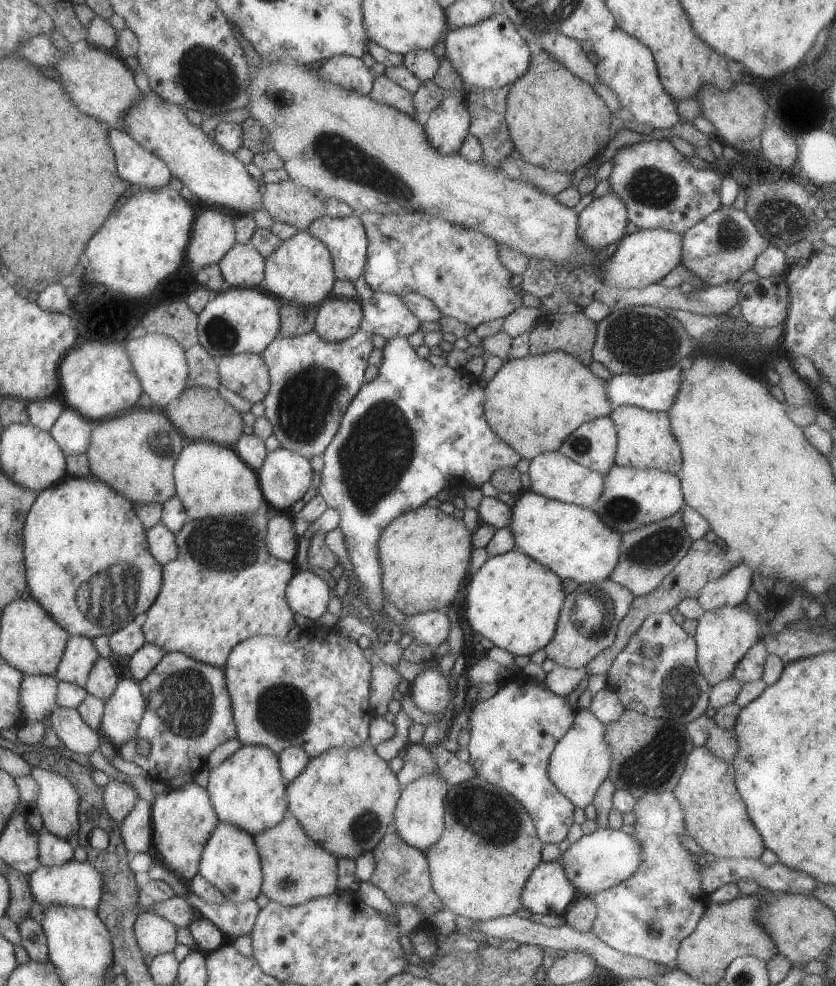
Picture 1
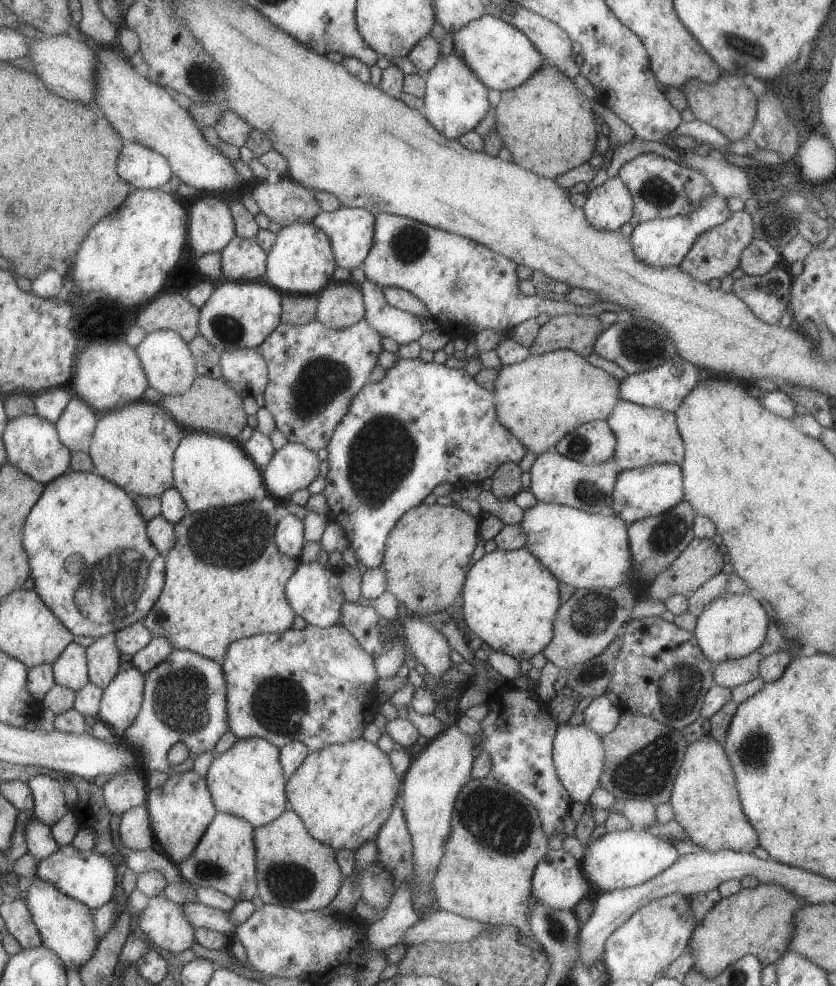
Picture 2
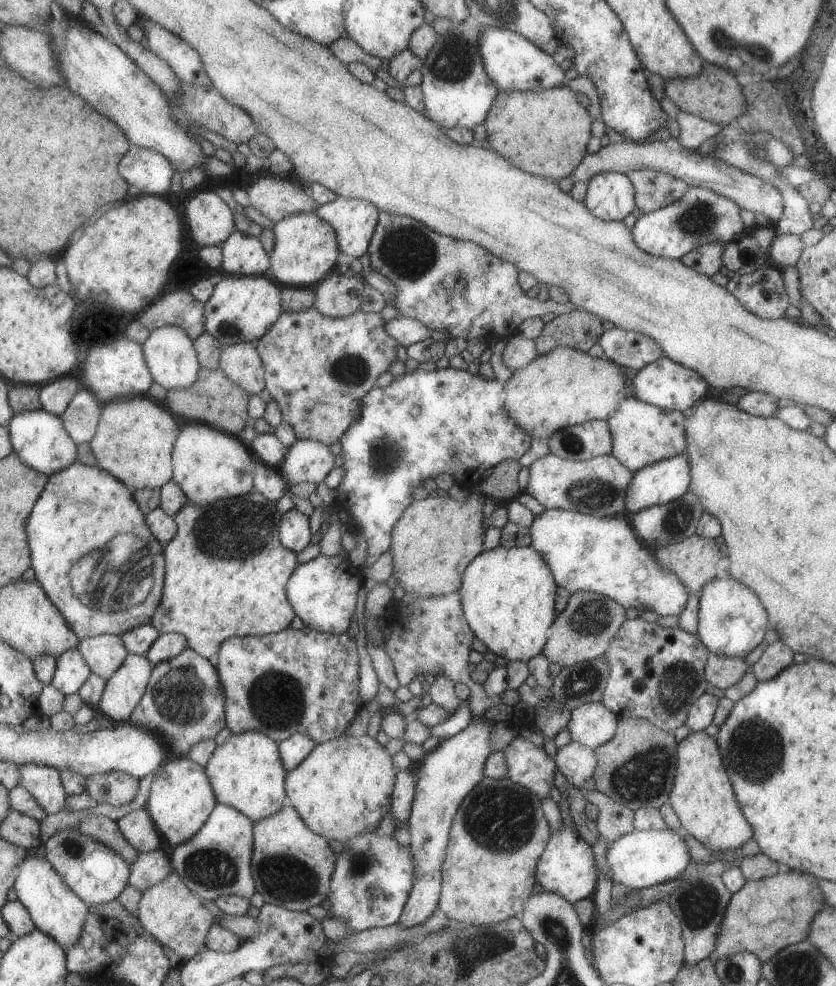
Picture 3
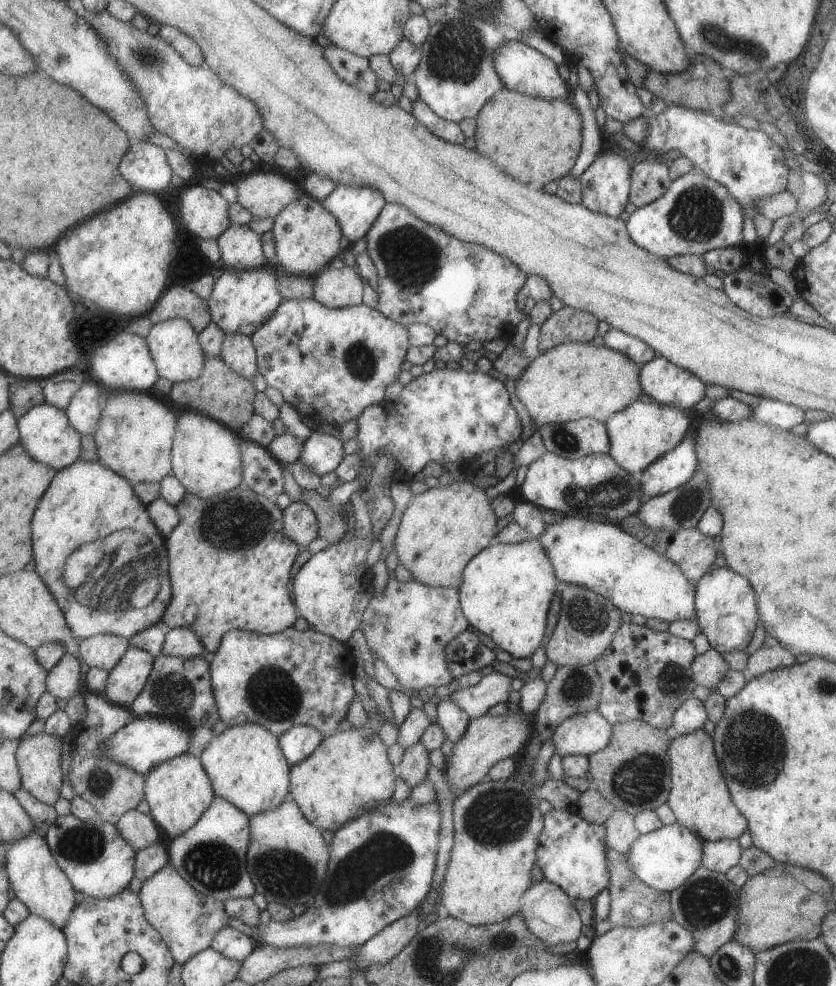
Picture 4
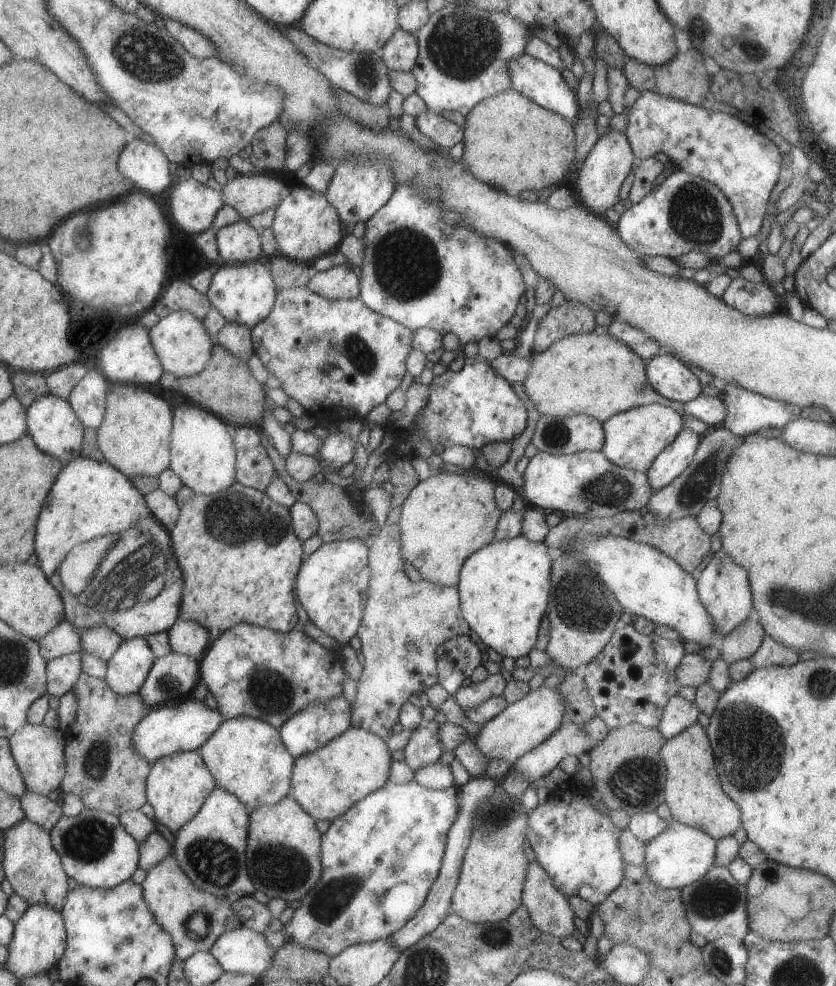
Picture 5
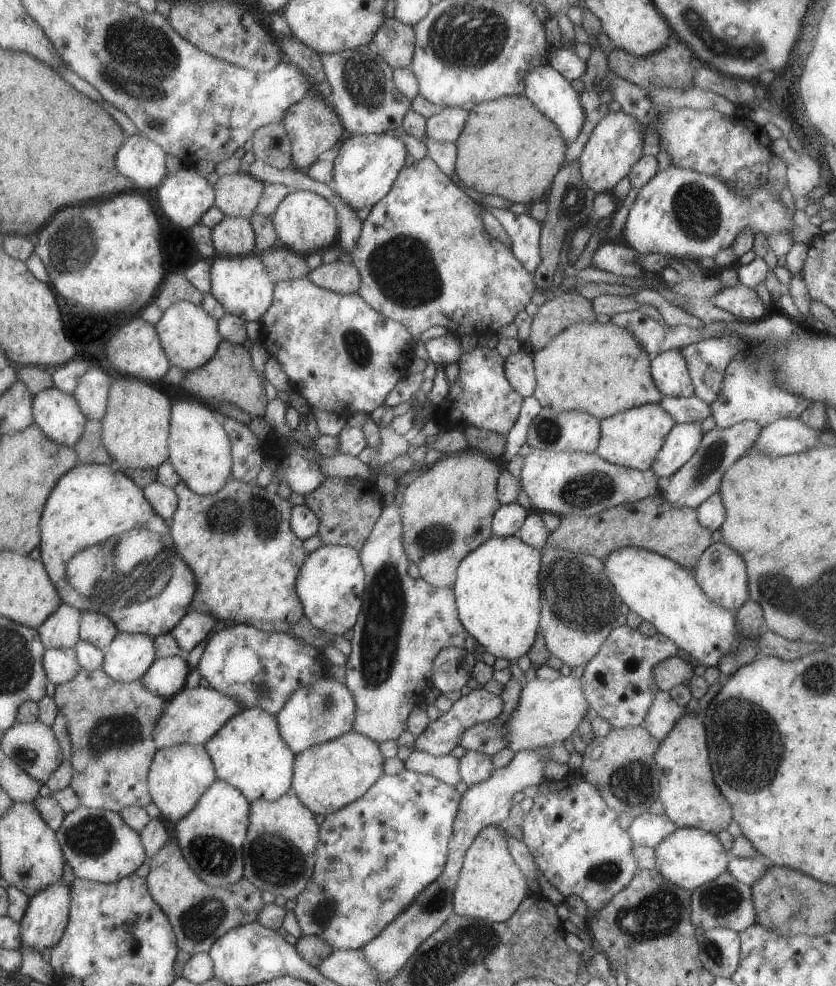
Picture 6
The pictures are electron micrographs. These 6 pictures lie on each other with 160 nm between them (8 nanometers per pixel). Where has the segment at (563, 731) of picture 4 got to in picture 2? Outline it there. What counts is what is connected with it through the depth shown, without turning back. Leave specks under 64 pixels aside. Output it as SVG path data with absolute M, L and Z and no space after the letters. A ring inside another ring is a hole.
M605 696L593 697L587 708L584 709L584 722L600 737L607 734L616 724L621 711Z

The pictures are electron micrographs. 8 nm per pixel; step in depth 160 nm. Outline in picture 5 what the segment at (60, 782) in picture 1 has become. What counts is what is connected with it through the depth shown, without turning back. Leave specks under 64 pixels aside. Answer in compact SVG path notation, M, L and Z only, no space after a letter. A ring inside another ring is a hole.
M27 723L8 738L10 753L21 773L27 791L46 797L49 792L60 788L65 772L64 744L68 741L66 732L50 729L45 725Z

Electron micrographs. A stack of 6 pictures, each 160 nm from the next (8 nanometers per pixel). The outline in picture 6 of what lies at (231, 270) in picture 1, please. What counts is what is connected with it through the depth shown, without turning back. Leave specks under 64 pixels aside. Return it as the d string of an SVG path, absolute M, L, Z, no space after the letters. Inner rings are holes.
M225 217L211 229L215 250L223 257L254 253L254 232L249 218Z

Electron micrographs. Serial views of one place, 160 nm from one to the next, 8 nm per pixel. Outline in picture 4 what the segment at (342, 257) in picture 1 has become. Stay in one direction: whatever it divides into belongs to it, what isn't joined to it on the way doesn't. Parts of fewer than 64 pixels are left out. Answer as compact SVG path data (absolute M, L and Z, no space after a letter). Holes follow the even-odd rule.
M337 184L320 204L337 220L344 242L354 243L371 228L385 200L377 188Z

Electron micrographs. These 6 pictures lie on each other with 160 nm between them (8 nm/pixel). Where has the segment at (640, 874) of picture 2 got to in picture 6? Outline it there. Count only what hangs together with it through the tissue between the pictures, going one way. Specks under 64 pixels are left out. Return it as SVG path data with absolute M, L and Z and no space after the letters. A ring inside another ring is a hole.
M681 827L671 831L671 834L654 846L654 857L655 870L665 880L691 892L725 871L730 854L721 847L716 835L693 827Z

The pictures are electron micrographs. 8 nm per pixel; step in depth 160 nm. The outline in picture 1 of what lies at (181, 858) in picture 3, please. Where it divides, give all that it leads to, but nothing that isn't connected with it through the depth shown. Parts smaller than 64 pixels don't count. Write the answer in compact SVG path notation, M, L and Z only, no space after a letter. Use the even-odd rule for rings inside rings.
M219 821L207 842L204 842L198 874L210 882L229 902L254 900L261 892L262 870L253 836L235 825ZM141 911L134 922L134 935L140 951L152 957L175 948L176 929L174 924L147 911Z

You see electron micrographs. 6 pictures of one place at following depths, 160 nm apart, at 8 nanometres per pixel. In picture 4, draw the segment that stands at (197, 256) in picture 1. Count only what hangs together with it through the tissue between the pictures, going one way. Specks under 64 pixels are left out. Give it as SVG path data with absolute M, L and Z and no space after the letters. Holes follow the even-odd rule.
M187 186L181 194L179 214L183 226L195 236L215 239L229 227L227 202L219 192L203 186Z

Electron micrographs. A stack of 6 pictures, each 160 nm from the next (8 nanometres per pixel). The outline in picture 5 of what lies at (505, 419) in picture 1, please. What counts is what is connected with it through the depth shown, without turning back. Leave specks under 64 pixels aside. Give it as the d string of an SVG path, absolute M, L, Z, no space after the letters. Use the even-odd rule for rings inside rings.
M594 331L572 334L552 342L543 352L532 353L528 374L522 385L535 410L550 417L589 415L602 423L614 414L649 403L671 407L680 413L682 403L667 400L648 384L645 365L646 361L609 334L597 335Z

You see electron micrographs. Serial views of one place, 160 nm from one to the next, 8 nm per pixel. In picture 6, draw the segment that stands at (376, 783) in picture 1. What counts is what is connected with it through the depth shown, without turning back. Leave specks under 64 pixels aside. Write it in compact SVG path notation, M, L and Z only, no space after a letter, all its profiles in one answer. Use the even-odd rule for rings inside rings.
M353 730L294 755L291 793L314 815L325 816L356 801L384 775L382 766L385 758L378 744Z

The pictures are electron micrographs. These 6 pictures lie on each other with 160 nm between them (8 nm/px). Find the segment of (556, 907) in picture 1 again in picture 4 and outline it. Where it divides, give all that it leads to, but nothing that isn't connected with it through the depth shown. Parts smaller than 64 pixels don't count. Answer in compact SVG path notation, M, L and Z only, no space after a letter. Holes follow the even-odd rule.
M574 807L552 808L543 815L543 824L534 853L544 879L563 890L571 901L593 901L596 894L608 888L609 884L605 829L601 825L585 822Z

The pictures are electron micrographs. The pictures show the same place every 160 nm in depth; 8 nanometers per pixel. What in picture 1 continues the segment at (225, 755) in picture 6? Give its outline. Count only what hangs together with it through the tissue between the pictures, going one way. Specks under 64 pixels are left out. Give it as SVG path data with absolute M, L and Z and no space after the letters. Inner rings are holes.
M241 745L208 773L206 791L219 821L255 836L284 819L287 782L279 770L278 756L272 750L261 745Z

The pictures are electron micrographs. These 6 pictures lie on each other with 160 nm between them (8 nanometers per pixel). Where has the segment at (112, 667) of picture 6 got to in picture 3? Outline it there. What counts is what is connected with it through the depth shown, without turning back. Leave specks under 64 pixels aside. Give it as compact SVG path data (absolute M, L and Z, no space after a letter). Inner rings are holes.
M127 655L121 666L115 670L111 678L106 680L104 689L96 706L97 712L109 718L114 724L127 723L131 713L145 692L152 664L143 655Z

